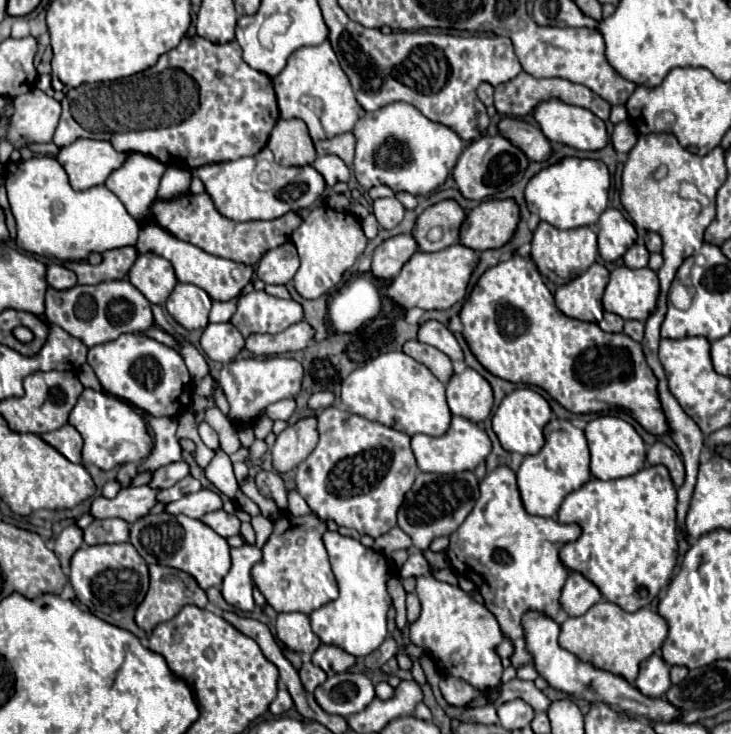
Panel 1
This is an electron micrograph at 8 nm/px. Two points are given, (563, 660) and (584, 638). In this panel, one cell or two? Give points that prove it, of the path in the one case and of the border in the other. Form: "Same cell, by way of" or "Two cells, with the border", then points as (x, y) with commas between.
Two cells, with the border (560, 623), (558, 642), (563, 649), (576, 655), (583, 663), (589, 663), (595, 669), (622, 677), (629, 685), (634, 686)

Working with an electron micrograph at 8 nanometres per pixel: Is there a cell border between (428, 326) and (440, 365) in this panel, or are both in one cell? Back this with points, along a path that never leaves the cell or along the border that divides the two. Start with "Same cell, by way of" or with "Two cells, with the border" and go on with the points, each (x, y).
Two cells, with the border (416, 340), (425, 343), (425, 345), (432, 345), (440, 349), (452, 359), (454, 364)

